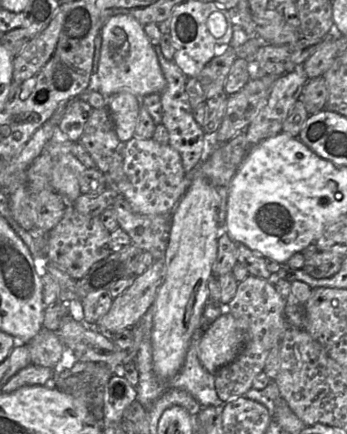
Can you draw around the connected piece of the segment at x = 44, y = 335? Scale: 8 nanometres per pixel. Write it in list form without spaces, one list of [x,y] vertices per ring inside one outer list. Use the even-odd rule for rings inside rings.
[[[42,328],[27,344],[32,364],[55,368],[63,348],[63,343],[56,332]]]

